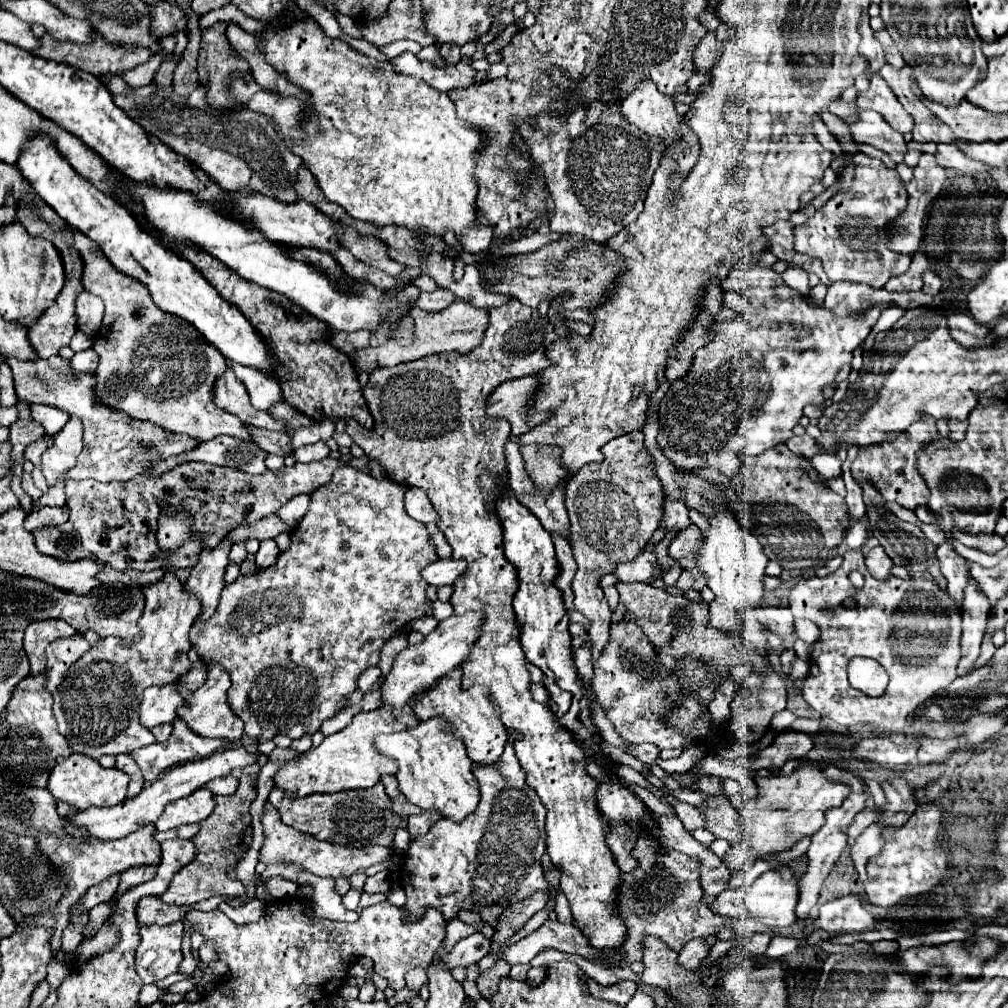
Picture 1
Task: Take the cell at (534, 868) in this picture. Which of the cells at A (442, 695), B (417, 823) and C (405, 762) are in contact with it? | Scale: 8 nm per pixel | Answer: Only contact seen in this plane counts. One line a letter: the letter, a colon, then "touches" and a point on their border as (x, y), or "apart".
A: touches (501, 753)
B: touches (428, 830)
C: touches (477, 803)

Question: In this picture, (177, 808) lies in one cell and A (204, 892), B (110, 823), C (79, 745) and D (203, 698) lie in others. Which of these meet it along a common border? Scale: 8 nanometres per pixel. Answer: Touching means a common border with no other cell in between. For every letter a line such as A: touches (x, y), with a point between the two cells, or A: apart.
A: touches (211, 811)
B: touches (176, 800)
C: apart
D: apart

